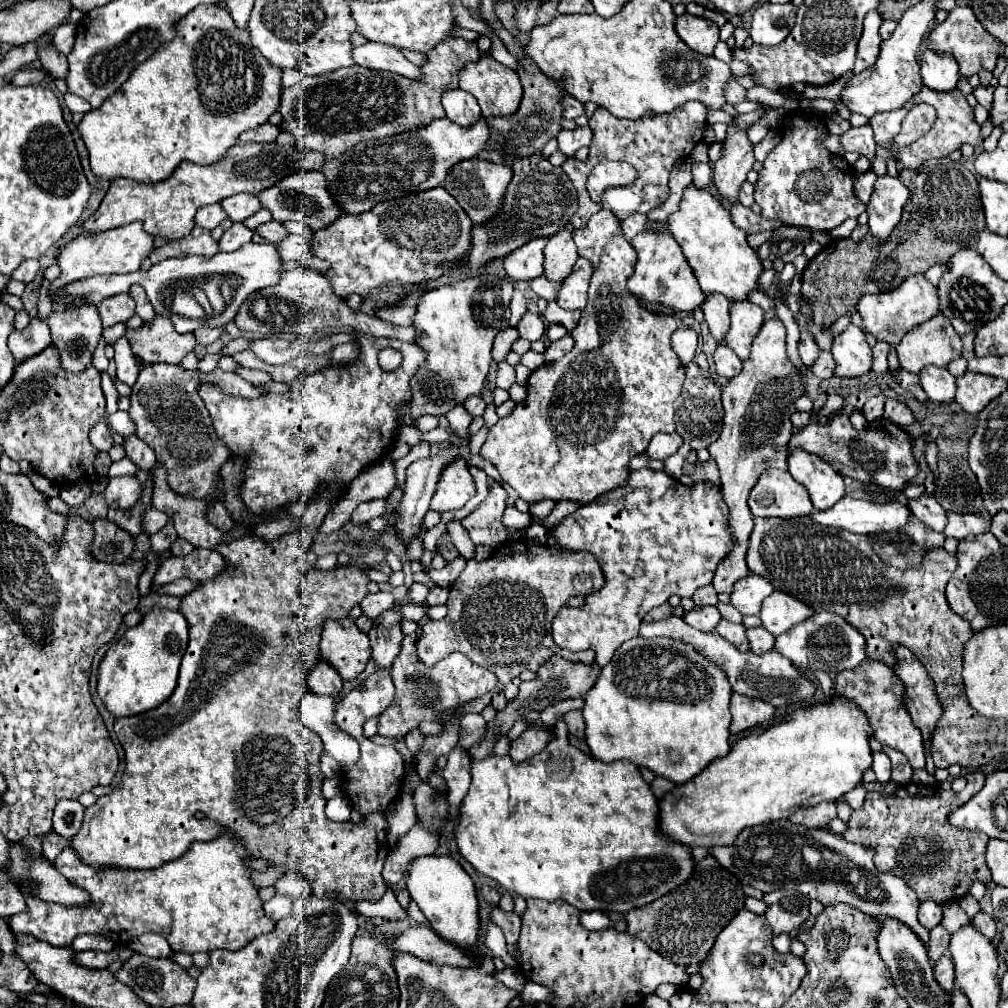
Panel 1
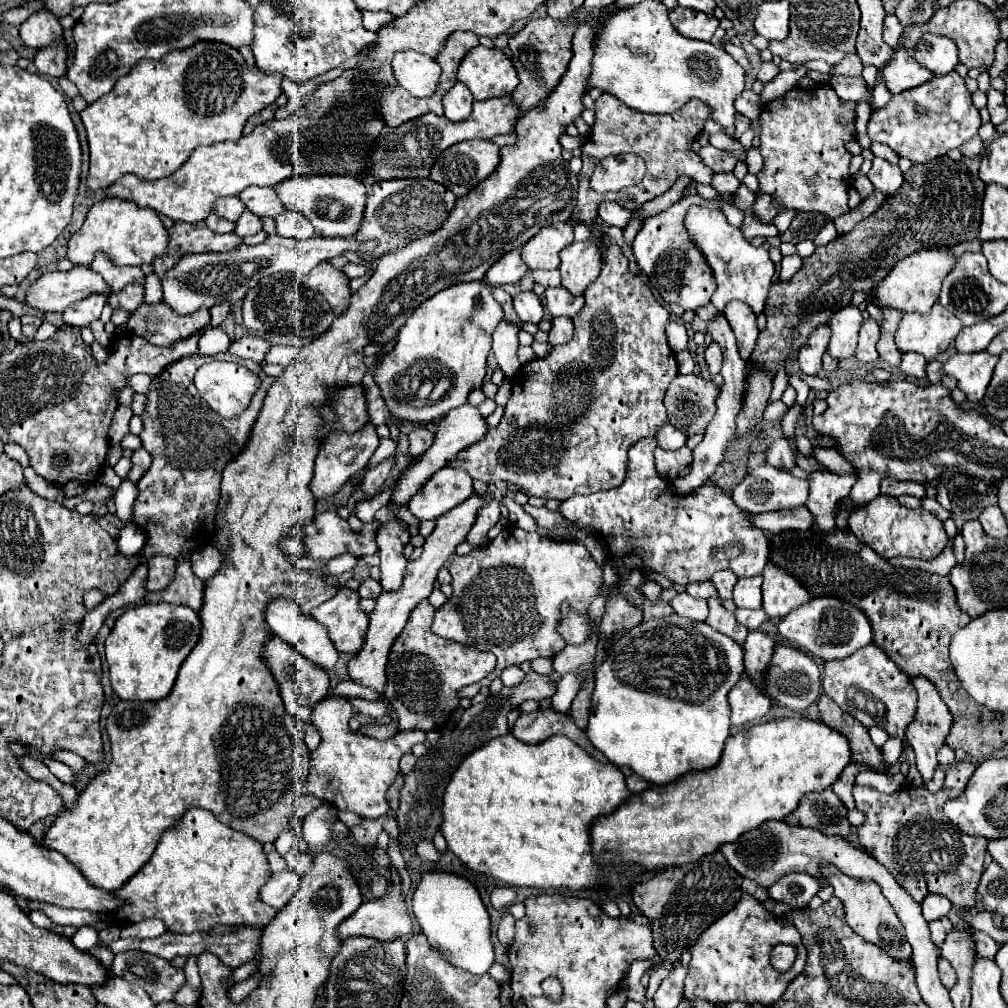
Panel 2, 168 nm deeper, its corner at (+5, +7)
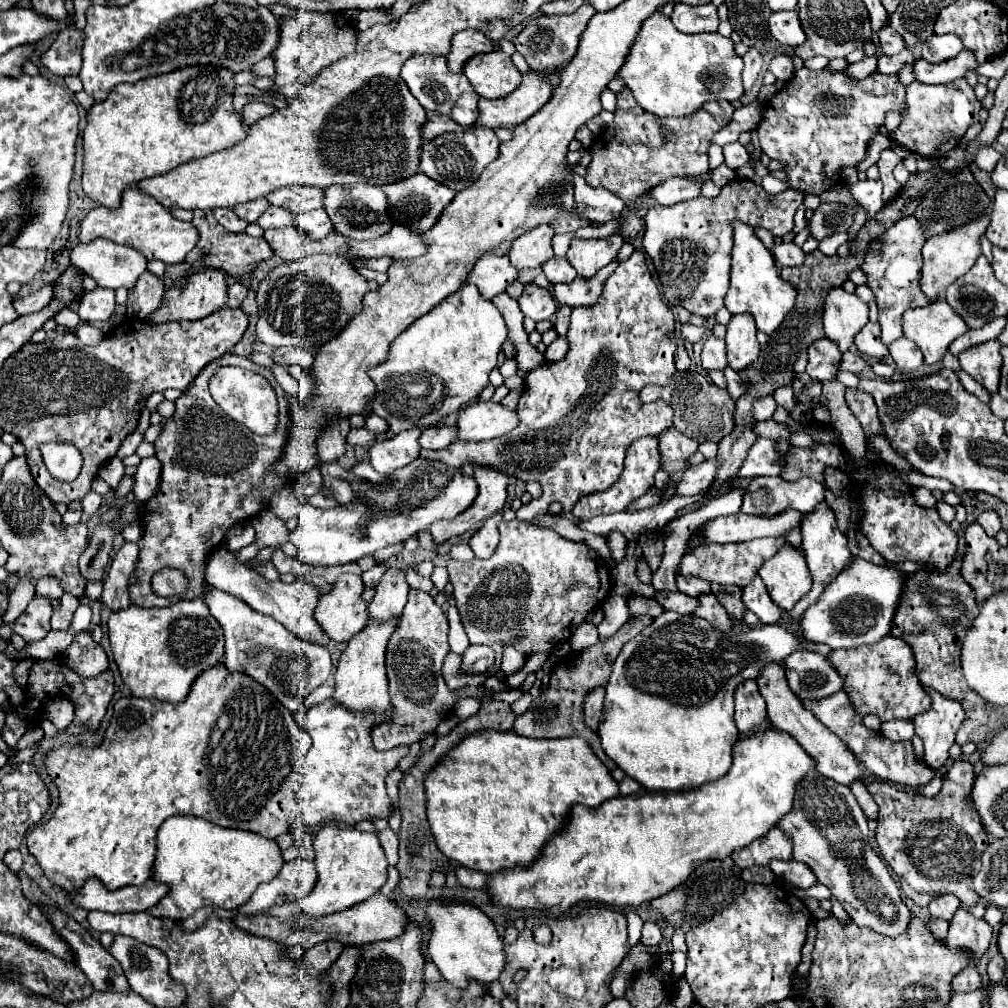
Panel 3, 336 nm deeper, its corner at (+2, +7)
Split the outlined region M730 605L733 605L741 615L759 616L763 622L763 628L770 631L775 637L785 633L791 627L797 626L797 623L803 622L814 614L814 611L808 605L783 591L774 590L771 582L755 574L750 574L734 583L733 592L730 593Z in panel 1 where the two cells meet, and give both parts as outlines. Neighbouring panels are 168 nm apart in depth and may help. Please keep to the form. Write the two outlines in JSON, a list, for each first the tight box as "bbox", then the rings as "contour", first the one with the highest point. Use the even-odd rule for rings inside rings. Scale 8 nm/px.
[{"bbox":[730,574,773,615],"contour":[[[750,574],[734,583],[730,593],[730,605],[741,615],[759,615],[763,600],[773,593],[773,585],[765,578]]]},{"bbox":[758,590,814,637],"contour":[[[773,590],[773,593],[763,600],[758,616],[763,622],[763,628],[777,637],[813,614],[814,611],[808,605],[798,601],[792,595]]]}]

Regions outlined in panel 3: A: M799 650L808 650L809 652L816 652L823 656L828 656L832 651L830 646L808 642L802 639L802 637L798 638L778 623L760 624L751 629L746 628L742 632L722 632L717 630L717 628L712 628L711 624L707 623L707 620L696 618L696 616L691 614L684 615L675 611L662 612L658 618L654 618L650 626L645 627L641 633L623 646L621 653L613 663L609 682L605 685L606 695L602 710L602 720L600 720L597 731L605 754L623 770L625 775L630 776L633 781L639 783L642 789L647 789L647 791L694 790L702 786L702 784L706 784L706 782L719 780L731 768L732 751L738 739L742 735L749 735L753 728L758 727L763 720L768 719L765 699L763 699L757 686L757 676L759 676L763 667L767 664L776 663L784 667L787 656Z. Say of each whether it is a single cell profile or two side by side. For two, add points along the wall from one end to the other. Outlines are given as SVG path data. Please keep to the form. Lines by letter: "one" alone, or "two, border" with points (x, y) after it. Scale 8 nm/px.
A: two, border (755, 680), (752, 678), (745, 679), (733, 693), (733, 721), (736, 728), (742, 734)

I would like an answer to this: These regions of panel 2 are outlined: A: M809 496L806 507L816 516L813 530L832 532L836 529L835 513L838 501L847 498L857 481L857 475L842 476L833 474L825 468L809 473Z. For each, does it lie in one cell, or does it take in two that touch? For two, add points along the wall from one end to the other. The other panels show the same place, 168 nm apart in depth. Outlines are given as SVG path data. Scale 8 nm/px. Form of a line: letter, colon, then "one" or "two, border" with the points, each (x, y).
A: one

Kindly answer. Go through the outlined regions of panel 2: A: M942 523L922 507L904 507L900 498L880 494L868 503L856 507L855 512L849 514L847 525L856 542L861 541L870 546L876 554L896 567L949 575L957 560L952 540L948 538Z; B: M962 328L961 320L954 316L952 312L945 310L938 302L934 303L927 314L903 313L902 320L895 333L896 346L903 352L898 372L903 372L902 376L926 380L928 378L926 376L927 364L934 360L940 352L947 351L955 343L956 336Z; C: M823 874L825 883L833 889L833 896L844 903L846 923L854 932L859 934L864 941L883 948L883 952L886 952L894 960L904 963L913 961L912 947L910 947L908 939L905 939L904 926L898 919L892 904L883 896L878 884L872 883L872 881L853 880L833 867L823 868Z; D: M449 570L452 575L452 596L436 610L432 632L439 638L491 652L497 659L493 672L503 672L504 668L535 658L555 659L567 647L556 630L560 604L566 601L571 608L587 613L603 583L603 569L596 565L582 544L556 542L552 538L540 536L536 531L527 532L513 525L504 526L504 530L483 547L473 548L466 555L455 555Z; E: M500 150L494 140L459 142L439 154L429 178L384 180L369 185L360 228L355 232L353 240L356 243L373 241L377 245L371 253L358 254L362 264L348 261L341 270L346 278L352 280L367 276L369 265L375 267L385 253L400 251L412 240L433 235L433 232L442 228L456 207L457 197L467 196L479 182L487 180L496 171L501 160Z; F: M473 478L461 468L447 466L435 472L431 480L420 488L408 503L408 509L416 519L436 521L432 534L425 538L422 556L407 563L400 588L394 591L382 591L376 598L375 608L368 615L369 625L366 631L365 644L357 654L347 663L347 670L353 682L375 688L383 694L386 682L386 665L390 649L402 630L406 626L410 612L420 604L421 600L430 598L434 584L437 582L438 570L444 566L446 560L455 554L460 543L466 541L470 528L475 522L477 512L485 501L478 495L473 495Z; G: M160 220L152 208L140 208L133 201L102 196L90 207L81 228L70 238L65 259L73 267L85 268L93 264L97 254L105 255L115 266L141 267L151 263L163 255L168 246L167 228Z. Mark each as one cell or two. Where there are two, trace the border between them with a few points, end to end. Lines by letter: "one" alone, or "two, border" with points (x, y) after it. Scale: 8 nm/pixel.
A: two, border (949, 539), (945, 542), (942, 550), (928, 560), (904, 556), (893, 557), (889, 560)
B: two, border (903, 353), (907, 351), (917, 352), (928, 362)
C: one
D: one
E: two, border (429, 178), (441, 183), (456, 197)
F: two, border (473, 495), (470, 495), (461, 503), (446, 511), (436, 521)
G: one

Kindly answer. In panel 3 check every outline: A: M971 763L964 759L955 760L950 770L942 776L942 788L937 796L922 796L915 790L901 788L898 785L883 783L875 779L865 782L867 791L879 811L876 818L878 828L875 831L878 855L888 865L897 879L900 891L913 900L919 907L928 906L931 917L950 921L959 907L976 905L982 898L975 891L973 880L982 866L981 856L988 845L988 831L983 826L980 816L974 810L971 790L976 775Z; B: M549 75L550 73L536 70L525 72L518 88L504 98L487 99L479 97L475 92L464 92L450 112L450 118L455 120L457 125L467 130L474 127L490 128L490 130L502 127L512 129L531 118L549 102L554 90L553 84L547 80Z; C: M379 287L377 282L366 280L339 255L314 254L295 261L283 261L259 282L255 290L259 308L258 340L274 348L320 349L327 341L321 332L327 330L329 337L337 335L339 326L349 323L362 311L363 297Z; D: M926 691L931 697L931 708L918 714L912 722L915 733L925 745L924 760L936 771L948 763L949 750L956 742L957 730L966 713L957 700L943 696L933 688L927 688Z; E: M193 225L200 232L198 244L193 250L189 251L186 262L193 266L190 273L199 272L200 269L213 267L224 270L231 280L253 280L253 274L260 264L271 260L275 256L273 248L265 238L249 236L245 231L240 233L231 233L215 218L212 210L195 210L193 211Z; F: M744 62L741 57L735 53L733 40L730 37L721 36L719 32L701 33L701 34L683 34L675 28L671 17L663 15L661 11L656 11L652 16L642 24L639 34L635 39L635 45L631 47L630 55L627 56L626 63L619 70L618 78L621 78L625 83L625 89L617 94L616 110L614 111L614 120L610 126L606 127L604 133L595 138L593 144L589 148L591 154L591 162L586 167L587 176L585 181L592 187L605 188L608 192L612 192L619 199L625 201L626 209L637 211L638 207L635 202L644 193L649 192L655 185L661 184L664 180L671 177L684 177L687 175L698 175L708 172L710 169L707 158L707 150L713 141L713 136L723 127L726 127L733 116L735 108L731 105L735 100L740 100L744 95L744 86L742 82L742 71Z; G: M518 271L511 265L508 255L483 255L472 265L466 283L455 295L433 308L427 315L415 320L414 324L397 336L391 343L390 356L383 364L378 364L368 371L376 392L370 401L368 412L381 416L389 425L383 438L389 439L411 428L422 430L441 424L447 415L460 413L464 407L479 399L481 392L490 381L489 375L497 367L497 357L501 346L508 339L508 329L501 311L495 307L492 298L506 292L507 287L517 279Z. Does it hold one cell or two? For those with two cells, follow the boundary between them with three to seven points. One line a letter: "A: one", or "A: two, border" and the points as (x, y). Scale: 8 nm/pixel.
A: two, border (928, 905), (933, 897), (945, 893), (954, 895), (961, 905)
B: two, border (480, 97), (477, 101), (479, 115), (475, 122), (476, 126)
C: one
D: one
E: one
F: two, border (626, 86), (646, 111), (660, 116), (690, 114), (710, 99), (725, 98), (730, 103)
G: two, border (466, 283), (472, 283), (484, 298), (491, 300)

